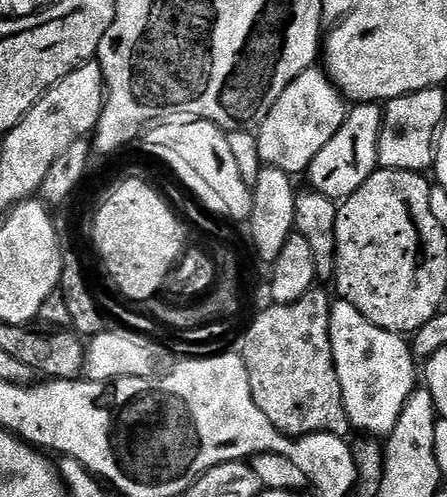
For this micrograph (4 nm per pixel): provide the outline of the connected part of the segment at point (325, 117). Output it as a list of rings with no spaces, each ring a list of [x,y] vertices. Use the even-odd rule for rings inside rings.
[[[322,69],[301,72],[277,96],[277,104],[269,108],[263,121],[258,123],[257,137],[263,166],[272,166],[292,176],[306,175],[313,164],[313,156],[333,140],[333,132],[347,119],[349,106],[339,89],[331,83]]]

